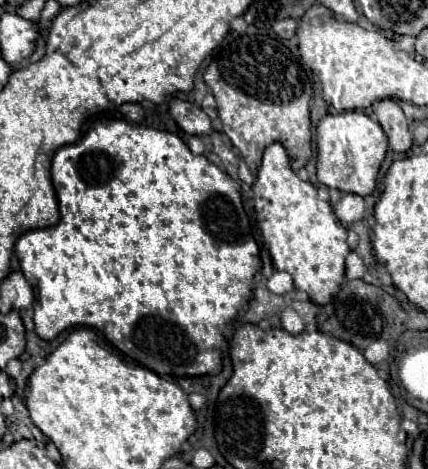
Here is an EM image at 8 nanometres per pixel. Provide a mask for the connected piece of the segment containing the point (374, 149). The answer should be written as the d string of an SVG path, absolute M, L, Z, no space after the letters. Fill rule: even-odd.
M363 111L325 115L317 123L317 179L343 193L371 195L387 153L387 137L377 121Z

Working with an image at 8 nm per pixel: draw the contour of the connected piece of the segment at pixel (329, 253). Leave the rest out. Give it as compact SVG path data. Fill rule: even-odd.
M273 143L265 149L253 183L253 199L257 223L275 269L287 271L293 277L295 289L305 291L315 305L329 303L345 279L345 257L351 251L347 245L347 229L331 205L317 199L317 189L291 171L289 157L281 143Z

